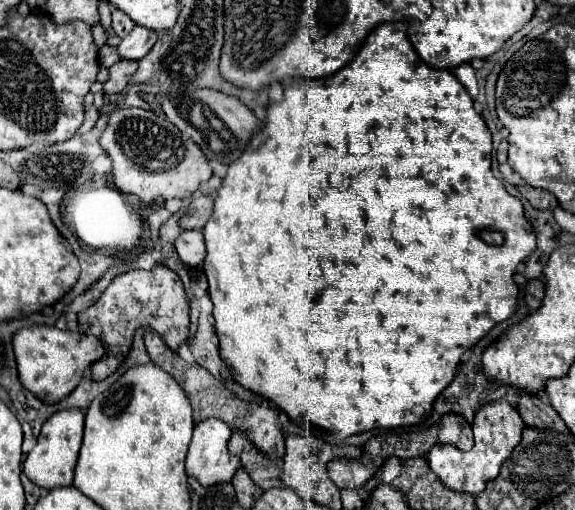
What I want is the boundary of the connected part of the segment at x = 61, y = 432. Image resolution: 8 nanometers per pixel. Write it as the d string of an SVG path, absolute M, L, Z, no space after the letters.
M65 409L65 411L53 413L45 421L41 435L37 439L37 447L29 451L23 461L23 471L29 479L33 479L33 483L45 489L71 485L75 475L75 465L79 459L81 441L83 441L83 419L85 419L85 413L81 409Z

